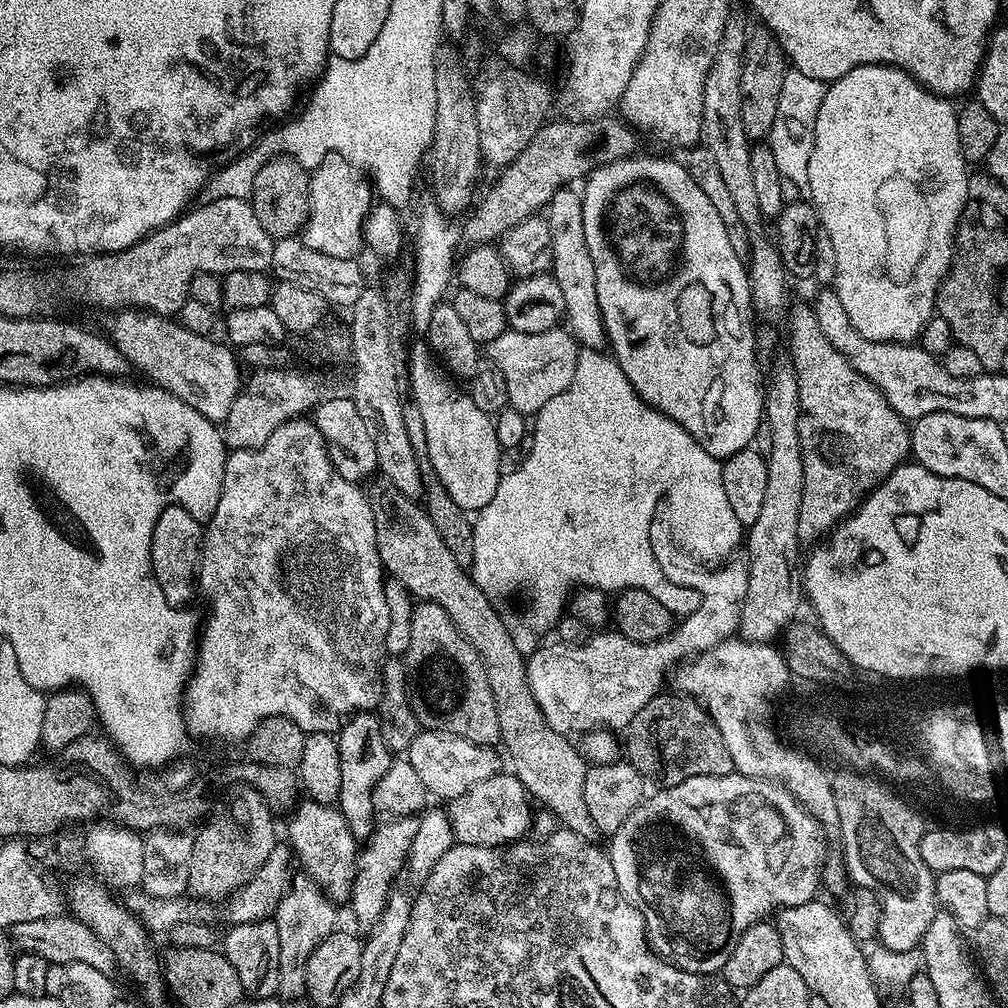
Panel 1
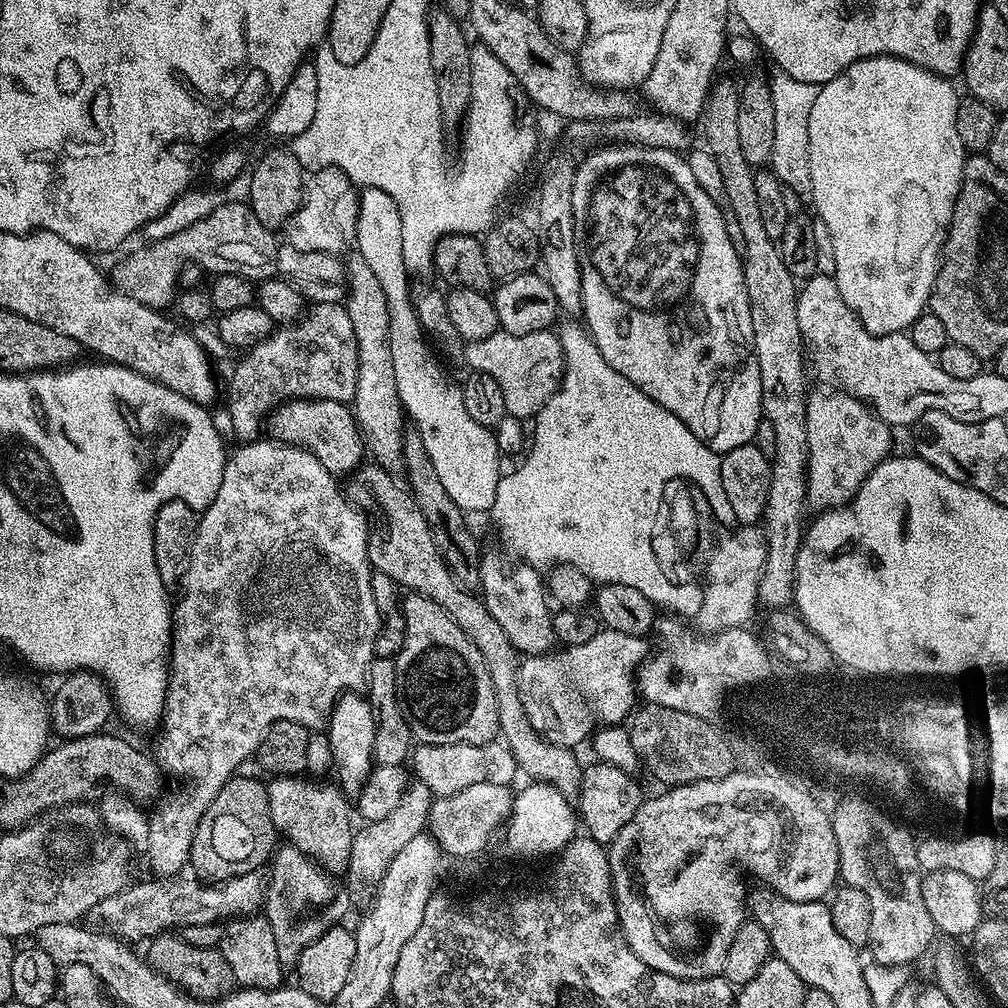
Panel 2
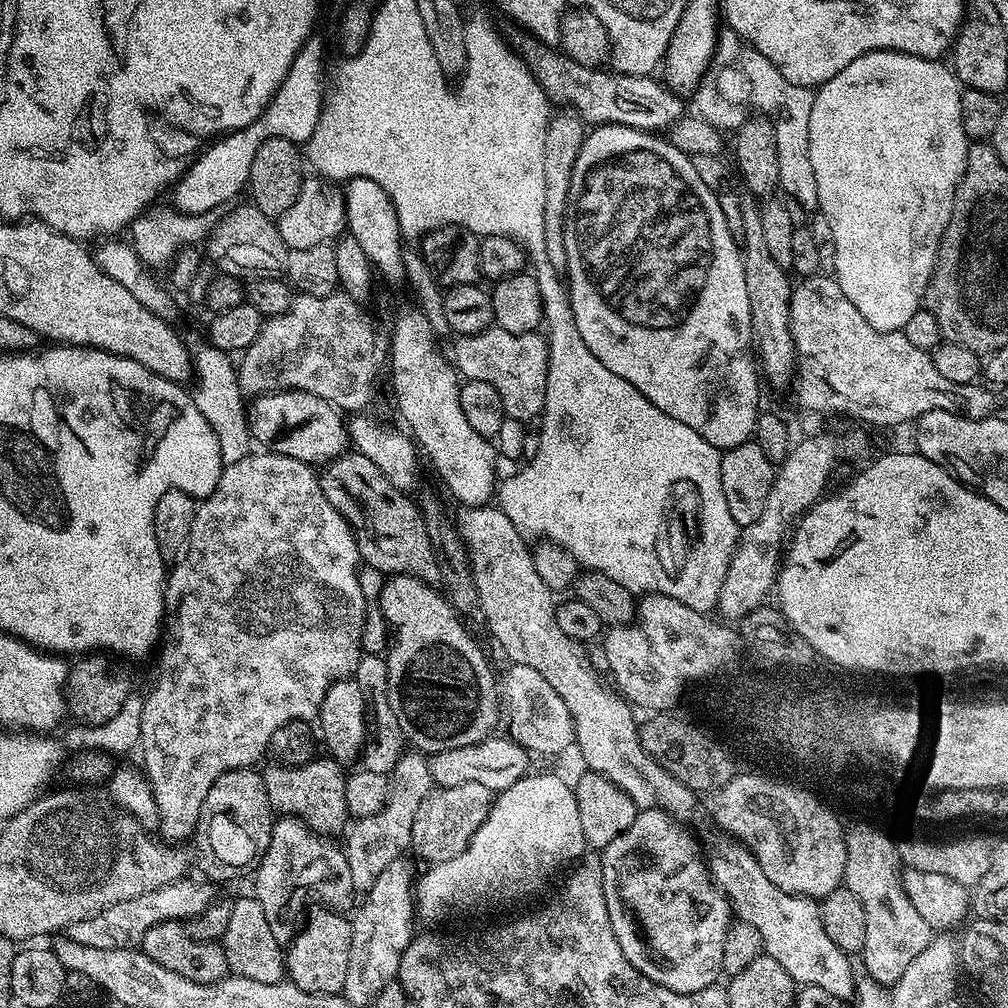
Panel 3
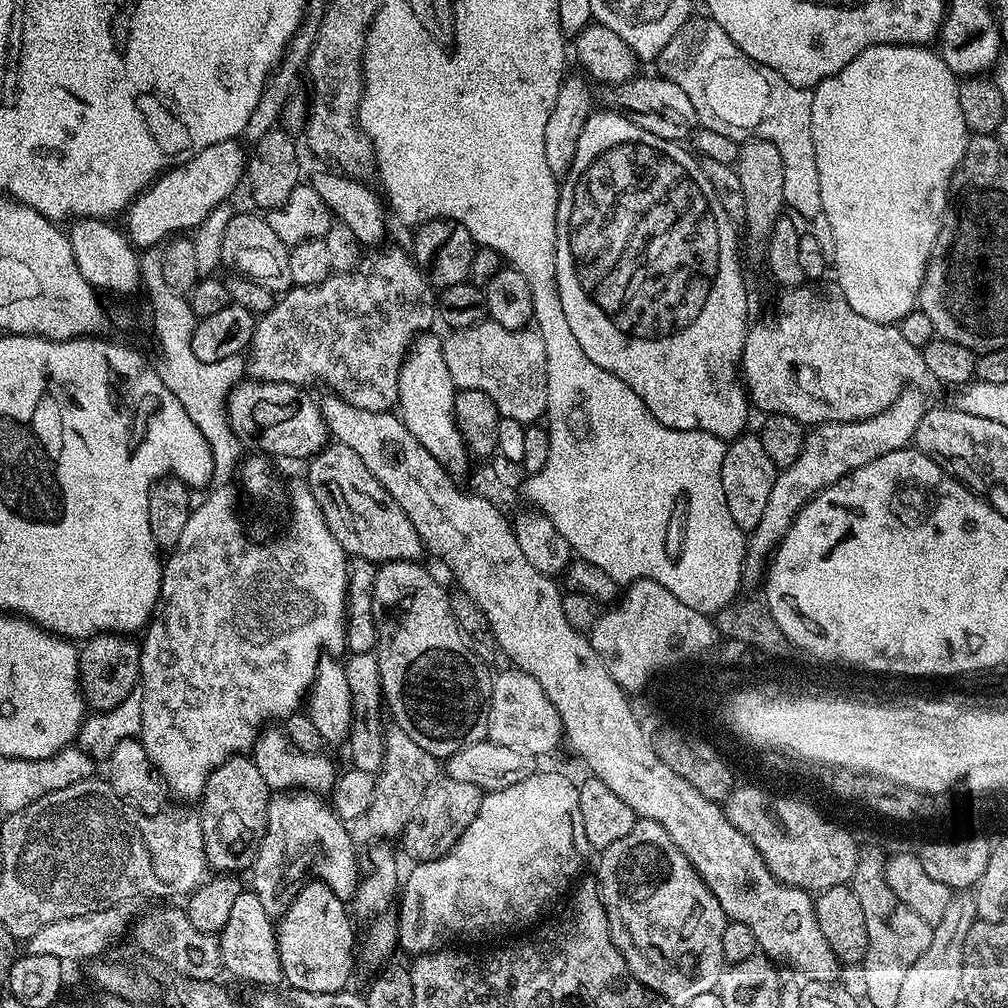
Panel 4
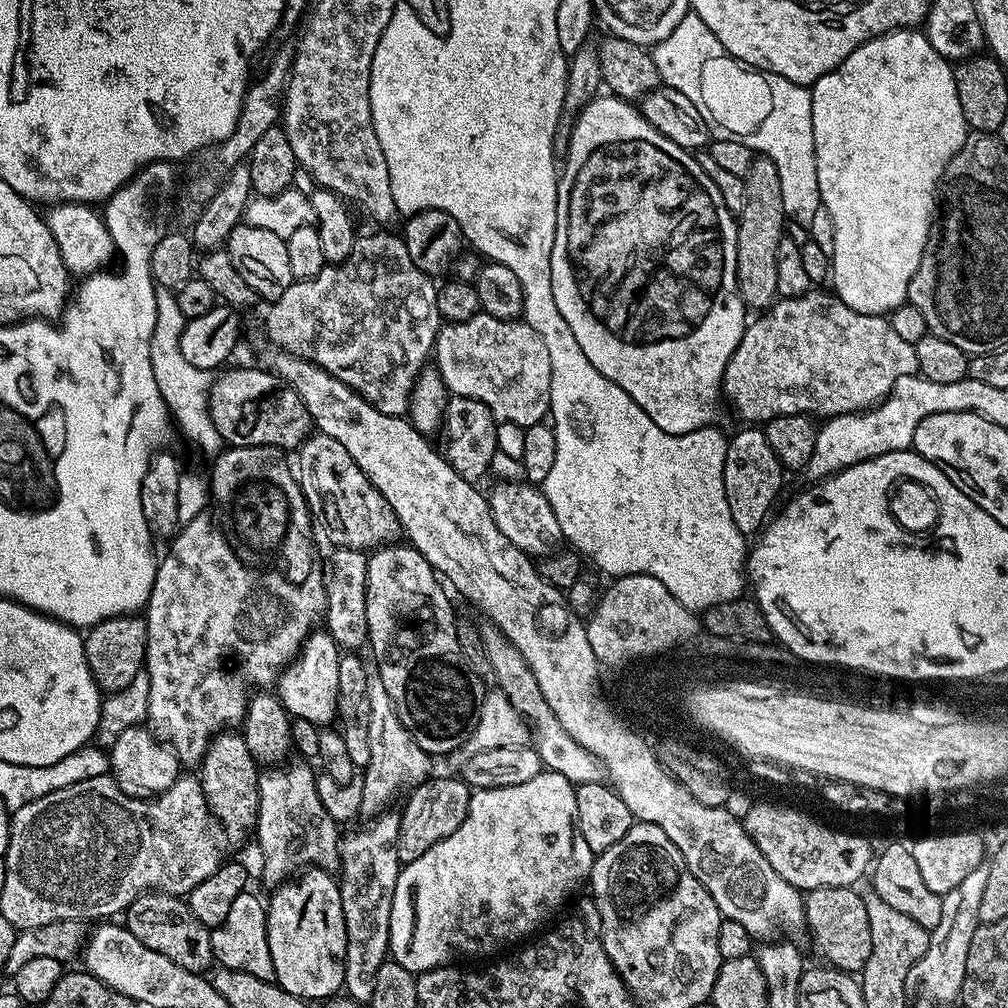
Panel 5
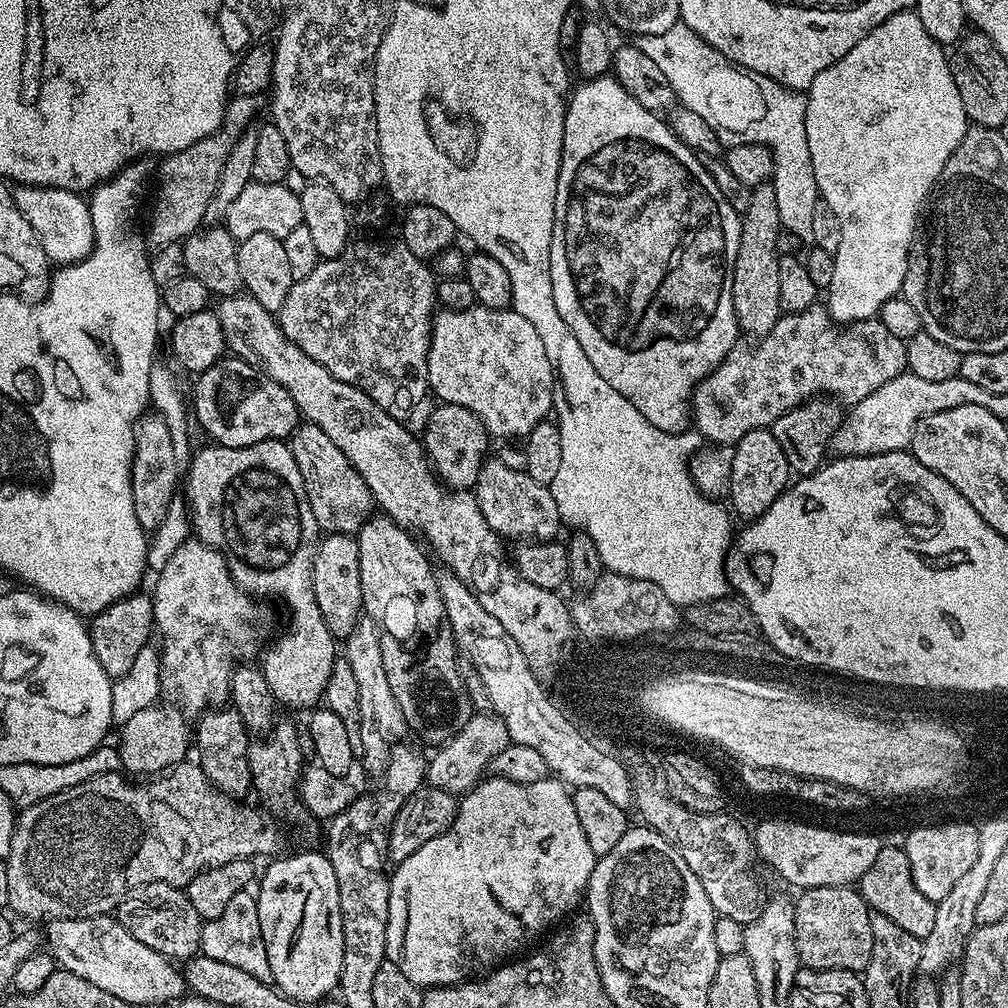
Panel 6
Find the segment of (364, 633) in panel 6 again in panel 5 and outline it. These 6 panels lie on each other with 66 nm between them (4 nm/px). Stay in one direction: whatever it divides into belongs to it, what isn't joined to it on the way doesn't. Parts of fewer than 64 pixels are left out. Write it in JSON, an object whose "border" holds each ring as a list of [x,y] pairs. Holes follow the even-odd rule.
{"border":[[[372,674],[368,677],[368,697],[370,698],[370,762],[362,770],[362,802],[360,816],[375,818],[385,811],[396,800],[400,791],[417,788],[433,775],[433,757],[402,726],[398,714],[394,710],[394,702],[390,702],[390,694],[386,694],[386,686],[382,686],[380,677]]]}

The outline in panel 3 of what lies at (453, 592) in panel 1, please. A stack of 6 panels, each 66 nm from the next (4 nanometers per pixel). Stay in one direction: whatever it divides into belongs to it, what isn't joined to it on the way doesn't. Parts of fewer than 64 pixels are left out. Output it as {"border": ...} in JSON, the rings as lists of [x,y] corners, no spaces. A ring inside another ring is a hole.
{"border":[[[349,450],[323,465],[319,477],[322,494],[330,498],[330,506],[347,518],[356,533],[360,559],[367,567],[393,576],[413,576],[433,586],[441,583],[440,563],[417,501],[394,487],[370,458]]]}

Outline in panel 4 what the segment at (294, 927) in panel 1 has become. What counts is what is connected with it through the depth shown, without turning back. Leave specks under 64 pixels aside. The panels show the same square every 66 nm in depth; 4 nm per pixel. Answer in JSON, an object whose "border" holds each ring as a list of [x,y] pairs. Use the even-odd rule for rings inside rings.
{"border":[[[280,790],[268,801],[266,830],[250,865],[250,891],[262,902],[266,914],[274,918],[284,915],[288,903],[309,877],[330,886],[342,901],[351,901],[356,893],[361,873],[354,837],[349,825],[320,800],[317,793],[307,790]]]}

